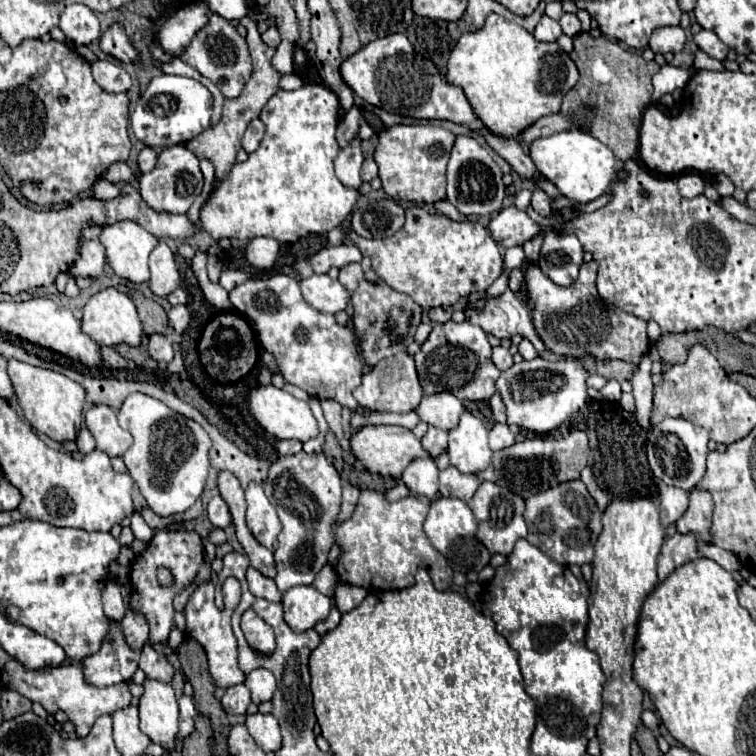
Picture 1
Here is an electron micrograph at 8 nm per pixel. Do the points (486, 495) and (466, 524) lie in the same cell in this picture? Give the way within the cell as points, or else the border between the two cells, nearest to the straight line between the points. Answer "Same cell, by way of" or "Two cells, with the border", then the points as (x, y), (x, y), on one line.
Two cells, with the border (468, 503), (478, 522), (477, 538), (489, 549), (492, 555)

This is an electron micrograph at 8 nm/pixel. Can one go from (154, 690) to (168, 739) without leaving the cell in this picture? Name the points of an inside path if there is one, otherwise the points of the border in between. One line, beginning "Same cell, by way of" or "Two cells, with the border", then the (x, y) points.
Same cell, by way of (163, 708)

